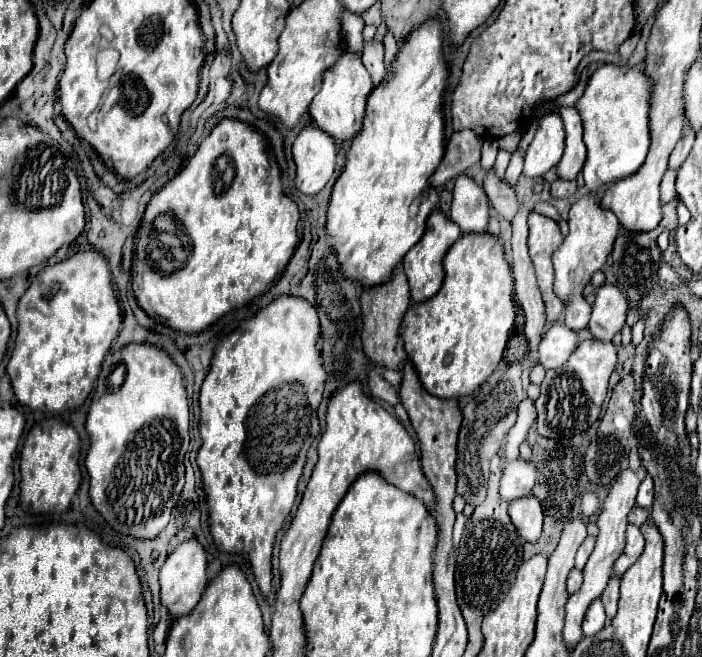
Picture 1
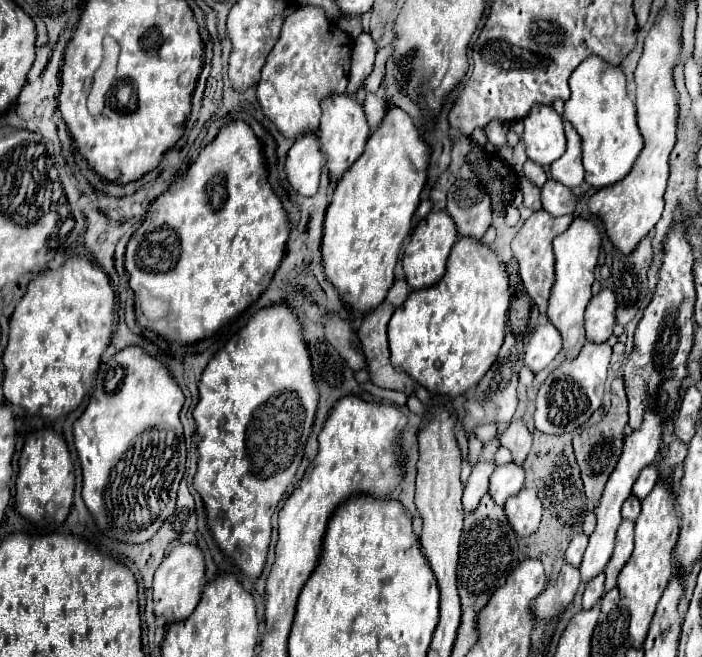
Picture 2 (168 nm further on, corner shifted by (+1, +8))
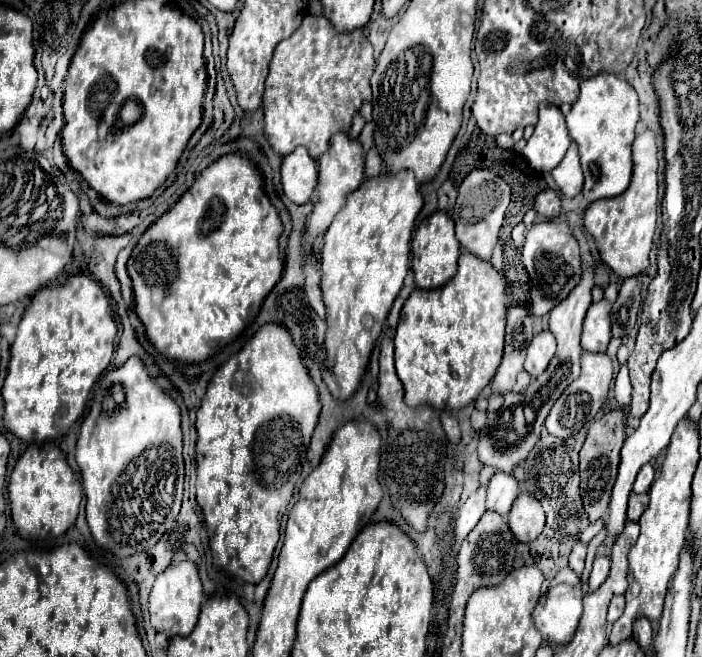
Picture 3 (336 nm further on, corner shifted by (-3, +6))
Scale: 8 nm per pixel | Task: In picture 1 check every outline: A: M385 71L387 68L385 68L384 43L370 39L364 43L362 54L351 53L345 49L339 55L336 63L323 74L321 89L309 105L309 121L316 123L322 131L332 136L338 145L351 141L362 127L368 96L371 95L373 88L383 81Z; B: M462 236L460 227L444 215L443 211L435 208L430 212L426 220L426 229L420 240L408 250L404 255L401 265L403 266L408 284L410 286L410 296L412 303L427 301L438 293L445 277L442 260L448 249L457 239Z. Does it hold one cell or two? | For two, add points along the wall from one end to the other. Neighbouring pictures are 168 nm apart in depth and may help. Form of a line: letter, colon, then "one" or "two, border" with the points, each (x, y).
A: two, border (361, 54), (361, 61), (370, 73), (374, 86)
B: one

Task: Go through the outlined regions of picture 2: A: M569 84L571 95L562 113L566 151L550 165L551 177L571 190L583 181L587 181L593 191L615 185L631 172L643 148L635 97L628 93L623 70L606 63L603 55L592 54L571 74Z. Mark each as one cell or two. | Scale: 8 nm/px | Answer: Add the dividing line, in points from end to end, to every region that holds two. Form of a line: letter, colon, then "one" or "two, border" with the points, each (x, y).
A: two, border (564, 122), (567, 121), (574, 128), (580, 139), (581, 162), (585, 173), (584, 180)

